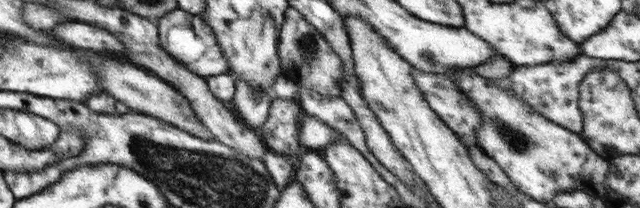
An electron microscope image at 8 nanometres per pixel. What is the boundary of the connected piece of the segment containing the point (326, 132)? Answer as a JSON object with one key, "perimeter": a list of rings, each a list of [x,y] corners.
{"perimeter":[[[306,114],[300,120],[299,141],[305,147],[320,151],[329,144],[340,140],[340,135],[333,127],[327,126],[321,119]]]}

